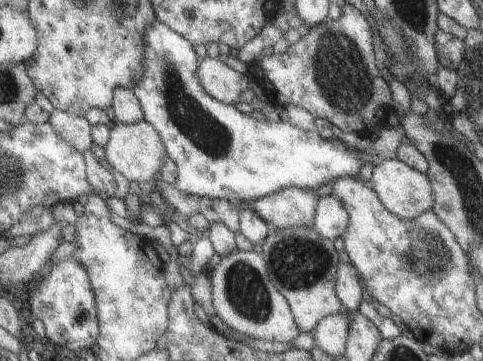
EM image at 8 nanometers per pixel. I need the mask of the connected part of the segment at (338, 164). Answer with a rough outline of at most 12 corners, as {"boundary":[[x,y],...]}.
{"boundary":[[160,19],[135,91],[174,186],[253,201],[353,177],[337,135],[214,98]]}

